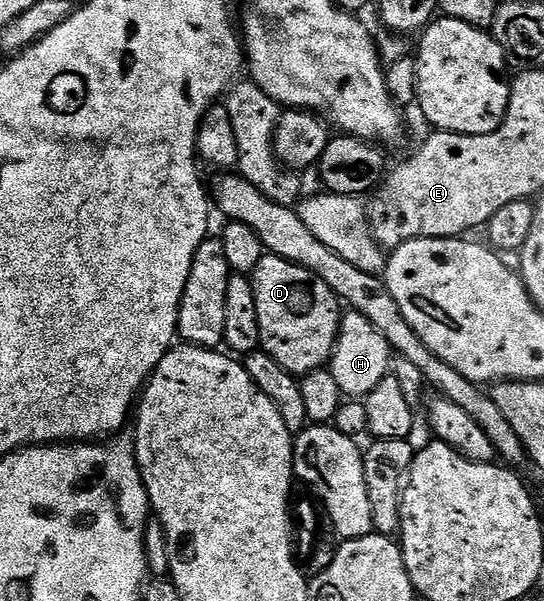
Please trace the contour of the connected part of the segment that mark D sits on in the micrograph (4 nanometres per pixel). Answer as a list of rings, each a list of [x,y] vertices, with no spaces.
[[[269,254],[263,255],[252,279],[256,314],[260,318],[261,351],[276,358],[284,370],[299,378],[325,369],[334,355],[338,327],[344,315],[338,295],[316,274],[304,270],[304,266]]]

